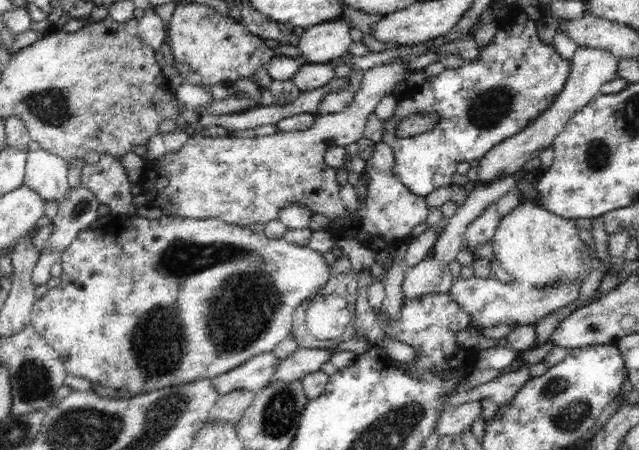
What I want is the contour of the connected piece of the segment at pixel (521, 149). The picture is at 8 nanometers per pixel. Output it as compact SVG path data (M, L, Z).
M605 49L575 51L570 61L570 70L565 85L556 100L541 115L519 133L505 138L494 145L478 160L478 183L488 184L496 179L518 172L523 165L552 145L552 141L565 129L569 118L579 113L595 96L601 95L601 85L615 79L618 72L618 59Z

